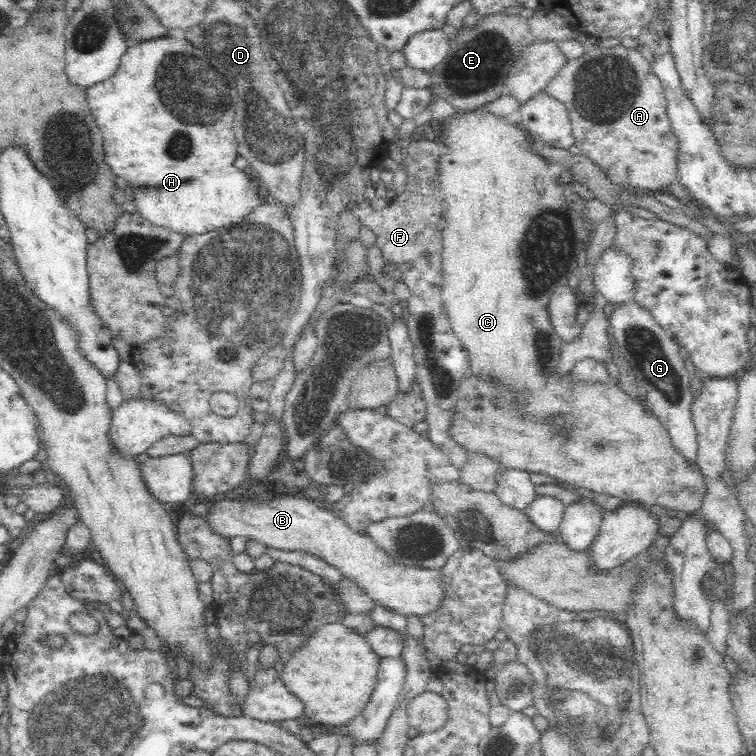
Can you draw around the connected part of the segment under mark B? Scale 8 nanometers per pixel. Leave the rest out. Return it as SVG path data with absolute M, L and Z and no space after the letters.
M288 497L259 504L252 501L237 503L226 499L217 502L216 510L212 510L209 516L212 529L225 537L250 537L268 549L289 554L298 552L326 562L342 574L344 580L360 587L371 601L400 614L406 620L428 614L440 602L440 587L436 583L439 570L397 566L378 550L374 542L364 534L352 531L334 512L325 510L324 504L318 501Z

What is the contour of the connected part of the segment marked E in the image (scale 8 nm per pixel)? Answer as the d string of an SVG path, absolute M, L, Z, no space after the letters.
M500 12L480 20L471 29L463 28L450 42L450 54L429 74L432 78L430 90L454 110L469 113L485 108L488 102L502 99L509 69L520 59L522 50L534 44L536 38L531 34L526 20Z

